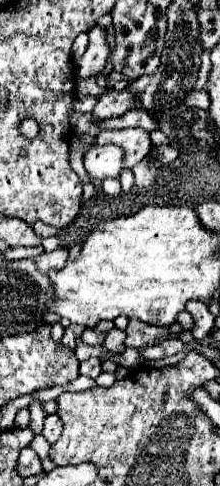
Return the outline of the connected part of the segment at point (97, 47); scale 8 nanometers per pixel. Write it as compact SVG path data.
M95 26L89 30L89 46L85 54L75 60L75 74L79 78L89 78L99 74L109 56L109 44L107 44L107 30L103 26Z

